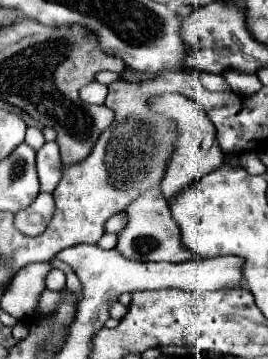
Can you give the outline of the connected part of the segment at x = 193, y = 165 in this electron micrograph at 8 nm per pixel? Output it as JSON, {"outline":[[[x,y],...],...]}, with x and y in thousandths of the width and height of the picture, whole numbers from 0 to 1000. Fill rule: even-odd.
{"outline":[[[623,259],[623,265],[571,270],[556,281],[556,292],[578,315],[653,337],[653,359],[660,359],[653,404],[646,404],[646,421],[638,421],[638,437],[623,454],[623,482],[608,487],[608,504],[601,504],[601,526],[608,526],[616,554],[638,554],[675,526],[690,526],[705,510],[720,510],[743,493],[772,487],[780,476],[810,471],[832,454],[840,426],[817,415],[817,398],[802,393],[802,348],[787,348],[780,326],[757,315],[757,304],[728,281],[713,281],[683,265]]]}

